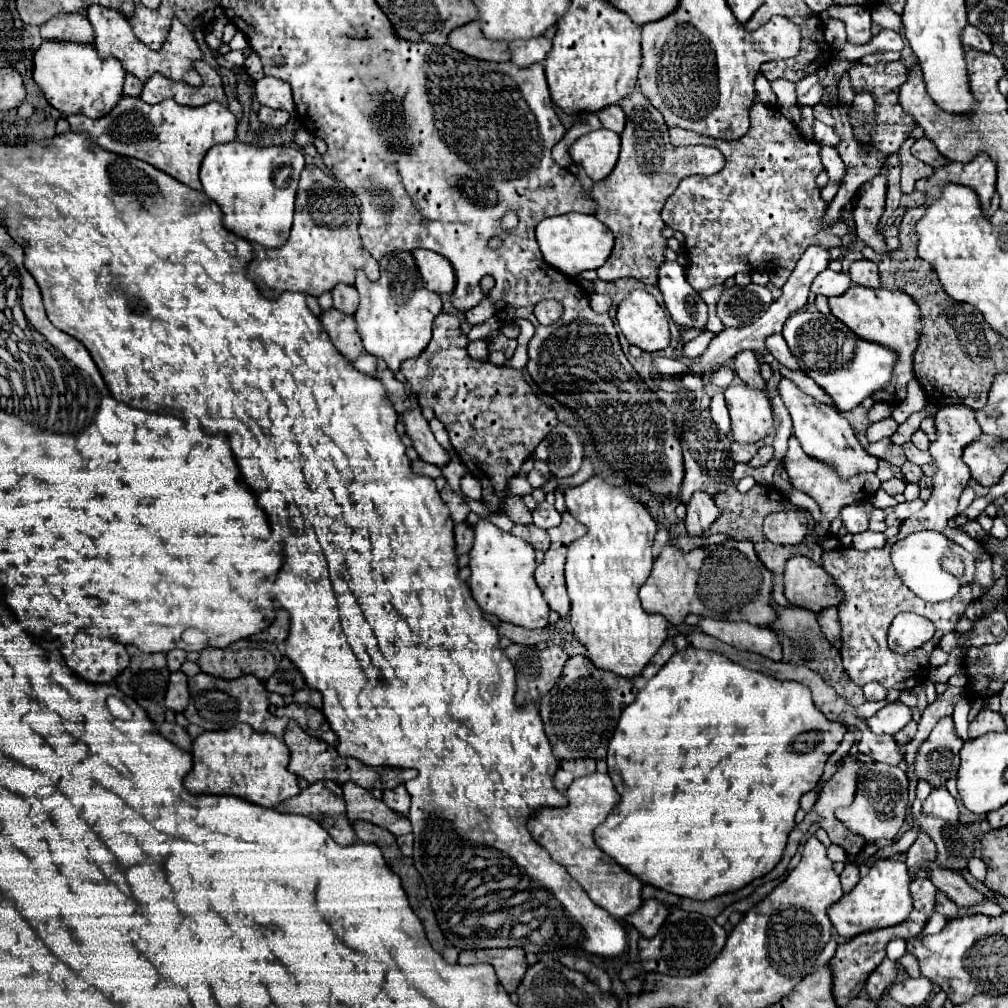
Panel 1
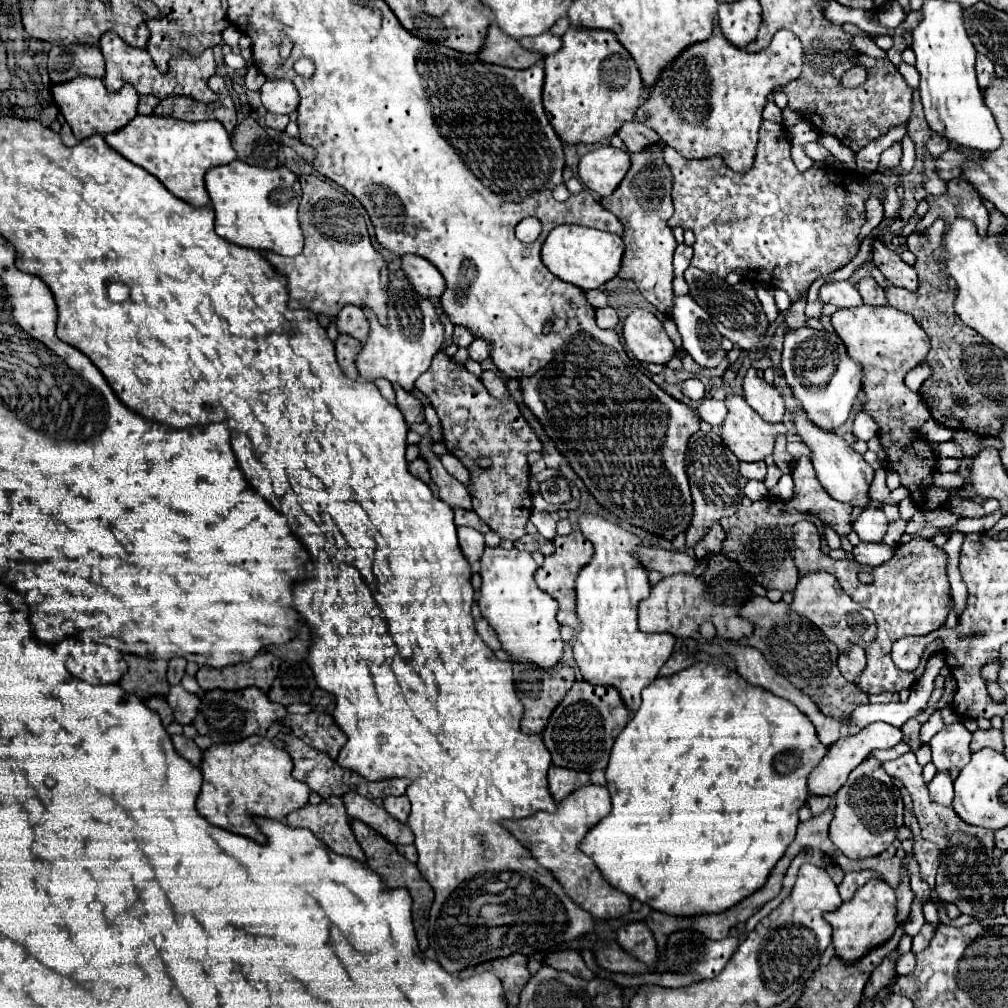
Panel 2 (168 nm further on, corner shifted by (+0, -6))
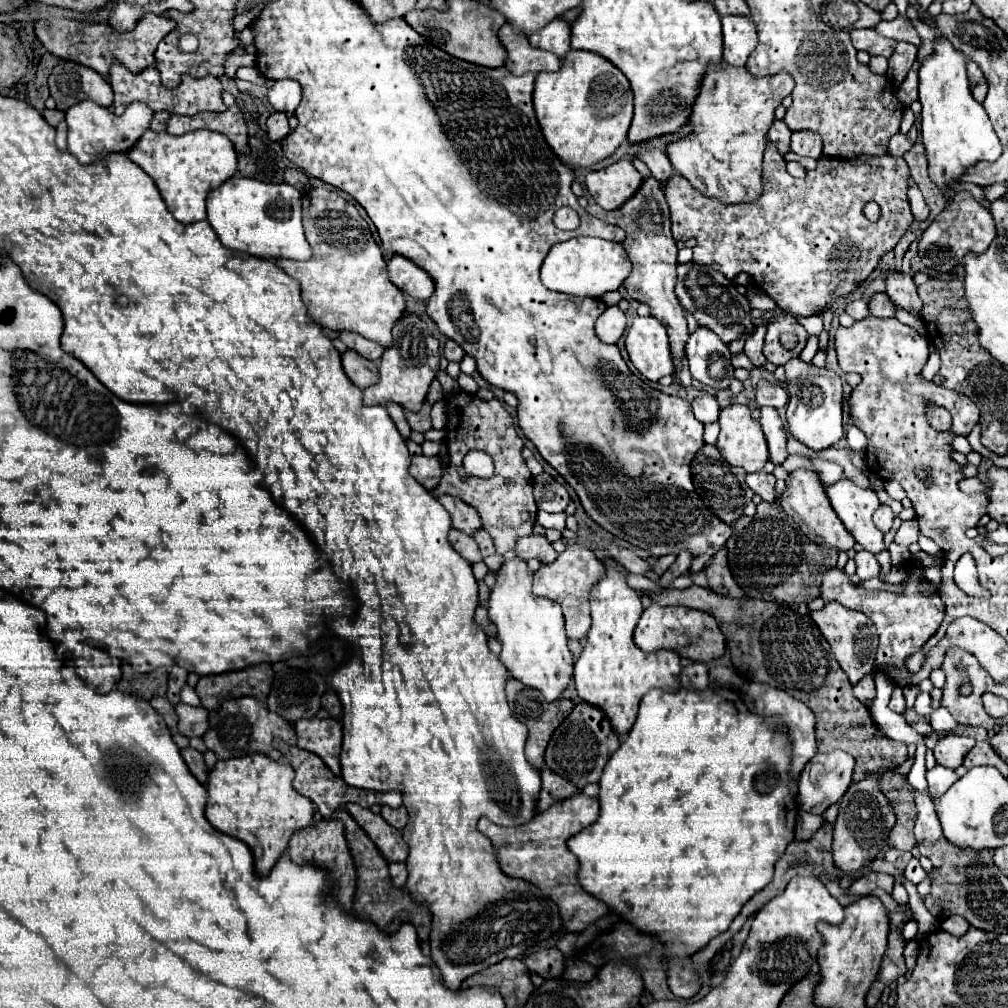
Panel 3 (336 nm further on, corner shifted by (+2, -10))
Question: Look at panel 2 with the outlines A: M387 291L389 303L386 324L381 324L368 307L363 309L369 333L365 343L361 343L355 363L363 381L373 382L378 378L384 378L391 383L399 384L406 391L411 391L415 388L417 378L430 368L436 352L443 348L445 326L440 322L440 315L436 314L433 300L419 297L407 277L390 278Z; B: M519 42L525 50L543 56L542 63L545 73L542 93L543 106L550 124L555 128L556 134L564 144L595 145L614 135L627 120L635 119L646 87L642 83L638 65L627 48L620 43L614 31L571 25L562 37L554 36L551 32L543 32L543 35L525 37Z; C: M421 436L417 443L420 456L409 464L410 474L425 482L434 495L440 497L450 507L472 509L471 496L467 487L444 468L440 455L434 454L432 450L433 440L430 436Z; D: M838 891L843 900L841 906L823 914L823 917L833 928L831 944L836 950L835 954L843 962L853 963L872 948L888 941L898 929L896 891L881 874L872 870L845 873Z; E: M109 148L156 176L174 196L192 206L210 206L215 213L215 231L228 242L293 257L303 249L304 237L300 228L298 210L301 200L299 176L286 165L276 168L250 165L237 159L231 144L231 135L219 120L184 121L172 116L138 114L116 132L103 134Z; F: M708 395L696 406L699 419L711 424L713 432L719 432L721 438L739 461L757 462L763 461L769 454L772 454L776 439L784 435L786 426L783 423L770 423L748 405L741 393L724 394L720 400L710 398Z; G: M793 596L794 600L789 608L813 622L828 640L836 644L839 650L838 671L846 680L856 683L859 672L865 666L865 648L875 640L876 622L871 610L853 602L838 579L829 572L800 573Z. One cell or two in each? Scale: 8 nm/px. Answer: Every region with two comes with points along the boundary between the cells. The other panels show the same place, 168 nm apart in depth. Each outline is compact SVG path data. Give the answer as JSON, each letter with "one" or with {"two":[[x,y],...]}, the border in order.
{"A":"one","B":{"two":[[561,37],[560,47],[555,52],[543,57]]},"C":{"two":[[419,456],[426,464],[431,479],[437,487],[439,496]]},"D":{"two":[[882,879],[879,877],[869,879],[850,899],[843,901]]},"E":{"two":[[236,159],[232,159],[227,163],[213,165],[205,173],[204,186],[210,205]]},"F":{"two":[[723,396],[727,413],[719,432]]},"G":{"two":[[864,649],[857,643],[854,643],[847,651],[839,652]]}}

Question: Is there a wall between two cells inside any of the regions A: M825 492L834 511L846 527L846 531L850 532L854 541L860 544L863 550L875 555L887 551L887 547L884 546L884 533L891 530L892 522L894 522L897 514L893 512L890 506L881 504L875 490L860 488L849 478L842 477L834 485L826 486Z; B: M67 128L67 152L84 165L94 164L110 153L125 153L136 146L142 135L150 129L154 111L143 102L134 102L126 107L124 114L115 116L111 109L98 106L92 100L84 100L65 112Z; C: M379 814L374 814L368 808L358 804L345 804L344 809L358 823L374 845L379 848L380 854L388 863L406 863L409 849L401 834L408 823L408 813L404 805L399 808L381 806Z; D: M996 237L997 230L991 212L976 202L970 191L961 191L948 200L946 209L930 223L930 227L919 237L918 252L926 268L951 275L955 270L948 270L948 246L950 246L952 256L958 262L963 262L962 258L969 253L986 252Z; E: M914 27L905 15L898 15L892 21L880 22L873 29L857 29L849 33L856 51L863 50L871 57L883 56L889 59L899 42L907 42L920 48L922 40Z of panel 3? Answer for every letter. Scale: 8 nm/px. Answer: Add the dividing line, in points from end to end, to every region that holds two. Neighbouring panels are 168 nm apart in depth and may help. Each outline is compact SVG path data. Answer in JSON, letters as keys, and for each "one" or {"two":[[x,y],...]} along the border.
{"A":{"two":[[881,505],[873,512],[872,520],[883,533]]},"B":"one","C":{"two":[[378,814],[391,826],[400,830]]},"D":"one","E":{"two":[[873,29],[888,37],[892,37],[898,42]]}}

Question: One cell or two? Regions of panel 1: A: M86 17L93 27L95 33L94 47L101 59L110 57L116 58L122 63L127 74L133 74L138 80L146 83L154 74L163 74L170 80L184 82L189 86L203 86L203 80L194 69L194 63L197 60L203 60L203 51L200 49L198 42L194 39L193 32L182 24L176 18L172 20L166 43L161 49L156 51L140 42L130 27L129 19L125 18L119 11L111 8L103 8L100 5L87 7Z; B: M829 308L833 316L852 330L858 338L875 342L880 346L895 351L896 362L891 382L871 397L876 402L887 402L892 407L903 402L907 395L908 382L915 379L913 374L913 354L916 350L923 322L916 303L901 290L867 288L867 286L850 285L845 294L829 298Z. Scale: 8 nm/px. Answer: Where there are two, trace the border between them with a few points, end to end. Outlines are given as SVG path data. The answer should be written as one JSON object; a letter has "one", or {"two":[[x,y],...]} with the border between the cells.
{"A":"one","B":"one"}

